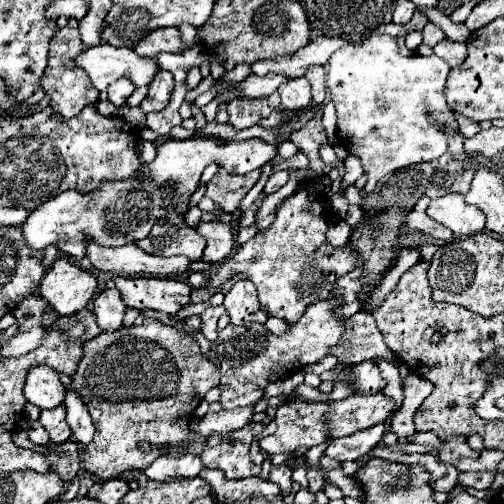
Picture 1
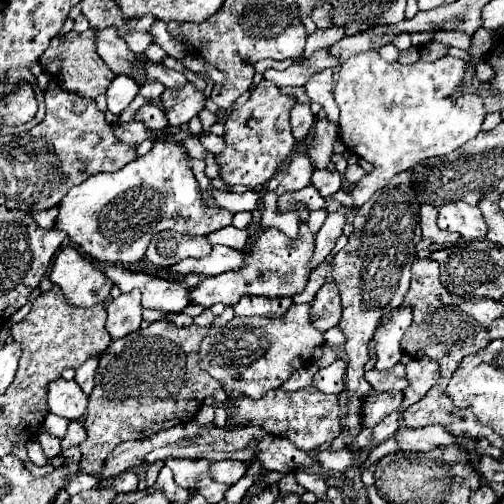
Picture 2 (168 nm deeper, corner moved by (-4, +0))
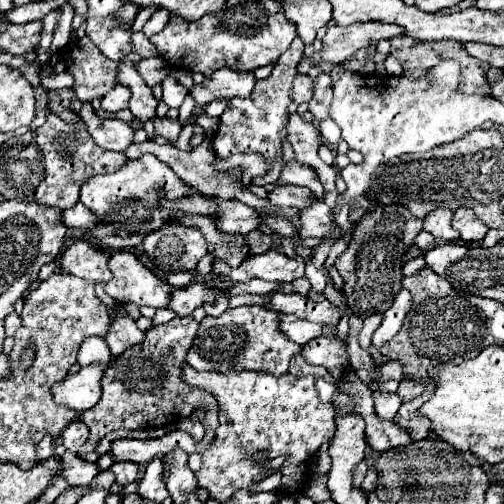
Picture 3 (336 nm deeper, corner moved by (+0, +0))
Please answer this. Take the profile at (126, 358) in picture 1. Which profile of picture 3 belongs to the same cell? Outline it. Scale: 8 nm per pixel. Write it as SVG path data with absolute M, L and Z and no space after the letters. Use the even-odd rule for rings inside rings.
M192 316L174 318L166 324L154 326L146 332L146 338L140 346L128 348L120 358L116 358L116 366L108 370L108 378L102 382L102 398L96 408L90 408L80 414L80 420L88 426L90 436L82 446L82 452L94 452L100 438L112 430L140 430L140 428L166 428L174 424L178 418L188 418L196 410L204 410L206 416L200 420L206 430L218 428L218 402L212 394L190 388L180 380L180 366L184 364L186 352L192 346L196 336L198 322Z

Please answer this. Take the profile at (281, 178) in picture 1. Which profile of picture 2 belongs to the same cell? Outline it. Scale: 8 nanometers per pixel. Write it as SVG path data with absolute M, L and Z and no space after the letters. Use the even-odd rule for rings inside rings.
M294 152L290 156L290 170L286 174L286 178L280 182L276 194L284 194L284 192L296 192L304 186L310 184L310 176L312 176L314 168L308 162L308 156L304 152Z

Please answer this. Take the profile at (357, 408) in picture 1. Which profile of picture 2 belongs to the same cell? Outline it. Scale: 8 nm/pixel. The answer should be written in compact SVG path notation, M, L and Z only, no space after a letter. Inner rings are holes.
M382 392L374 396L366 396L362 400L362 426L370 428L384 420L390 412L400 408L404 394L402 392Z

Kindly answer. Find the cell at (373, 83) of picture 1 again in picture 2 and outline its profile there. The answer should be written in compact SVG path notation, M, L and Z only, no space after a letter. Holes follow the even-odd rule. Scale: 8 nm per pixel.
M378 50L350 56L340 66L333 92L340 108L340 138L350 152L374 166L374 172L354 184L350 192L356 206L368 202L394 174L410 170L426 158L450 154L480 132L484 120L480 98L456 98L464 66L466 62L454 56L404 66L386 62Z

